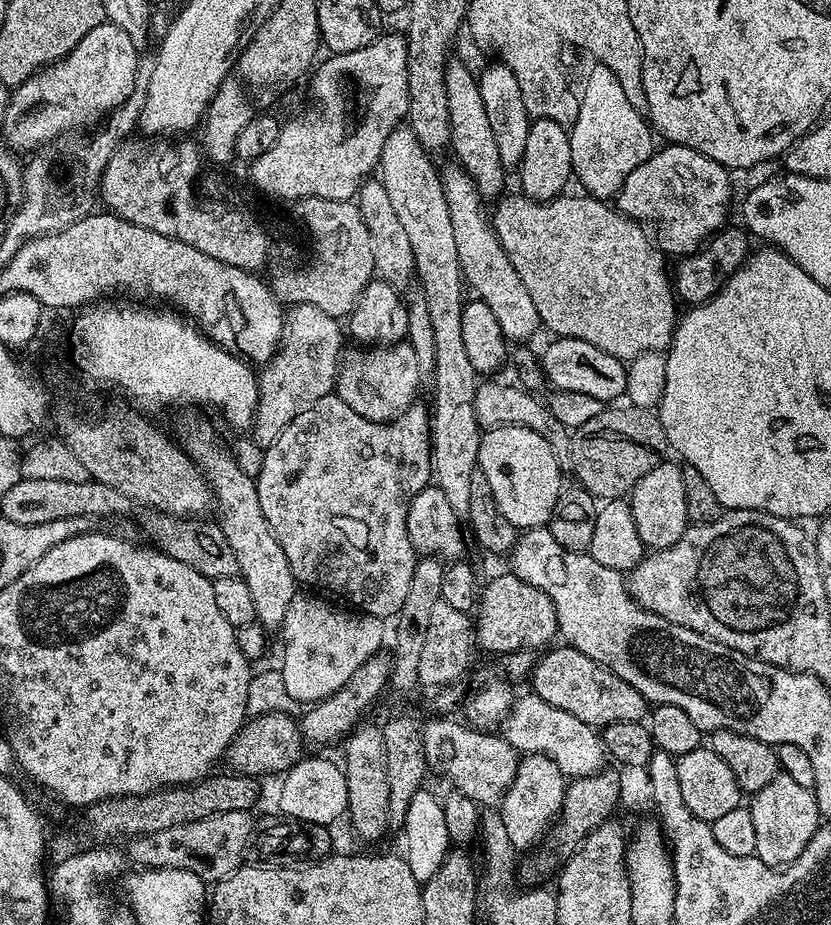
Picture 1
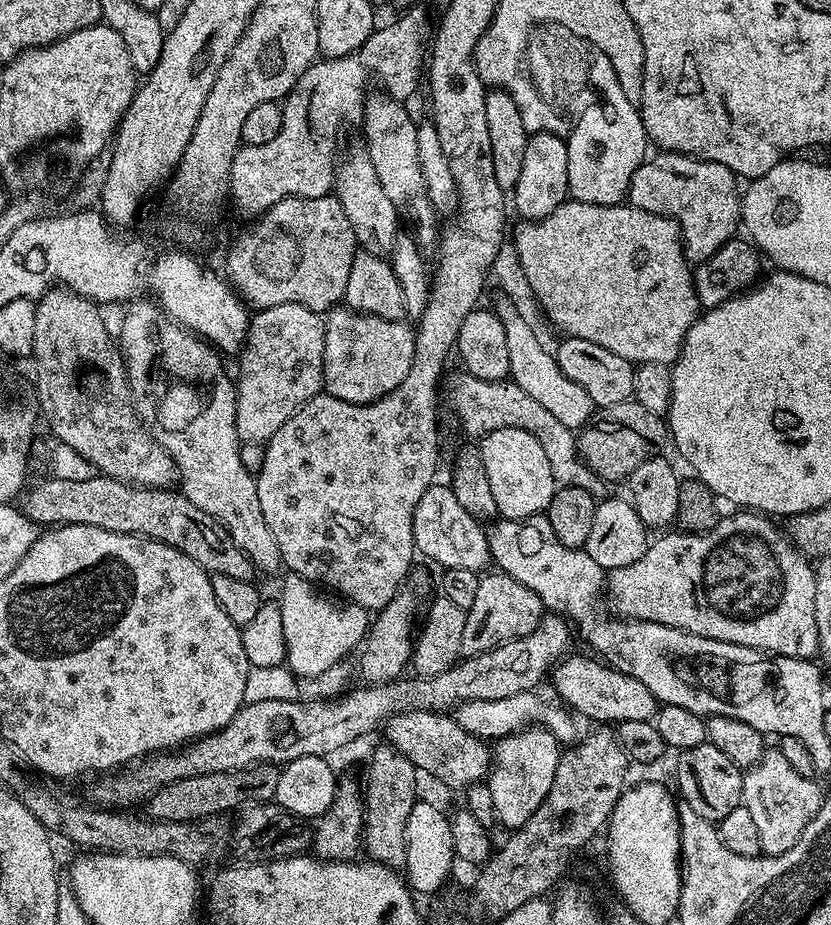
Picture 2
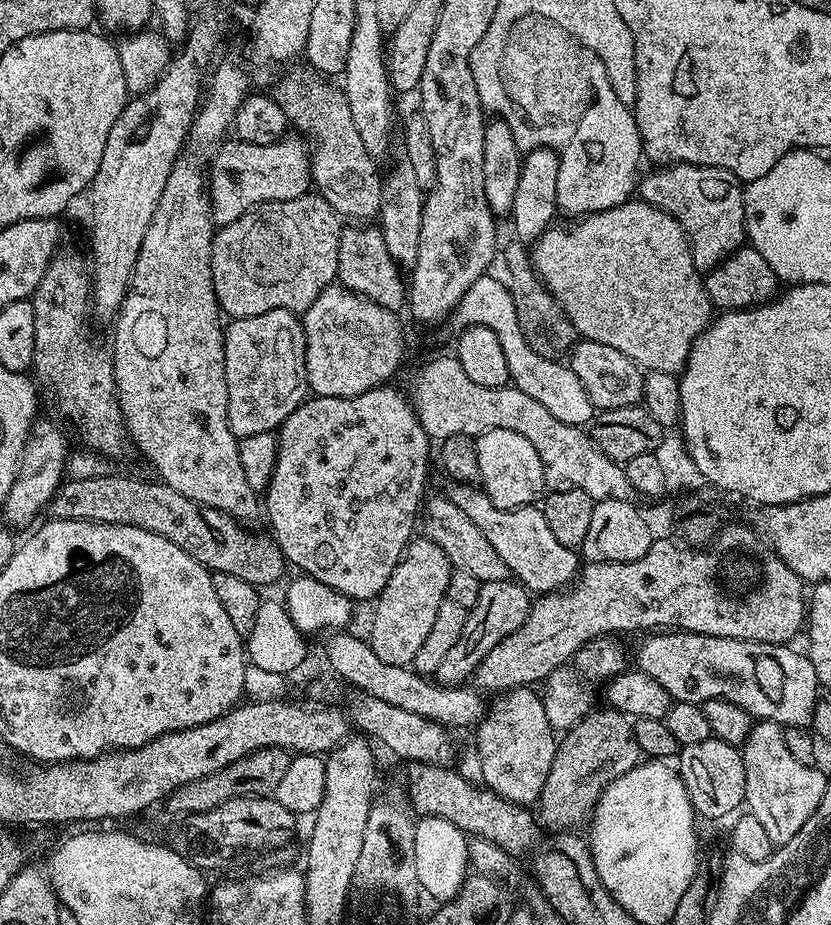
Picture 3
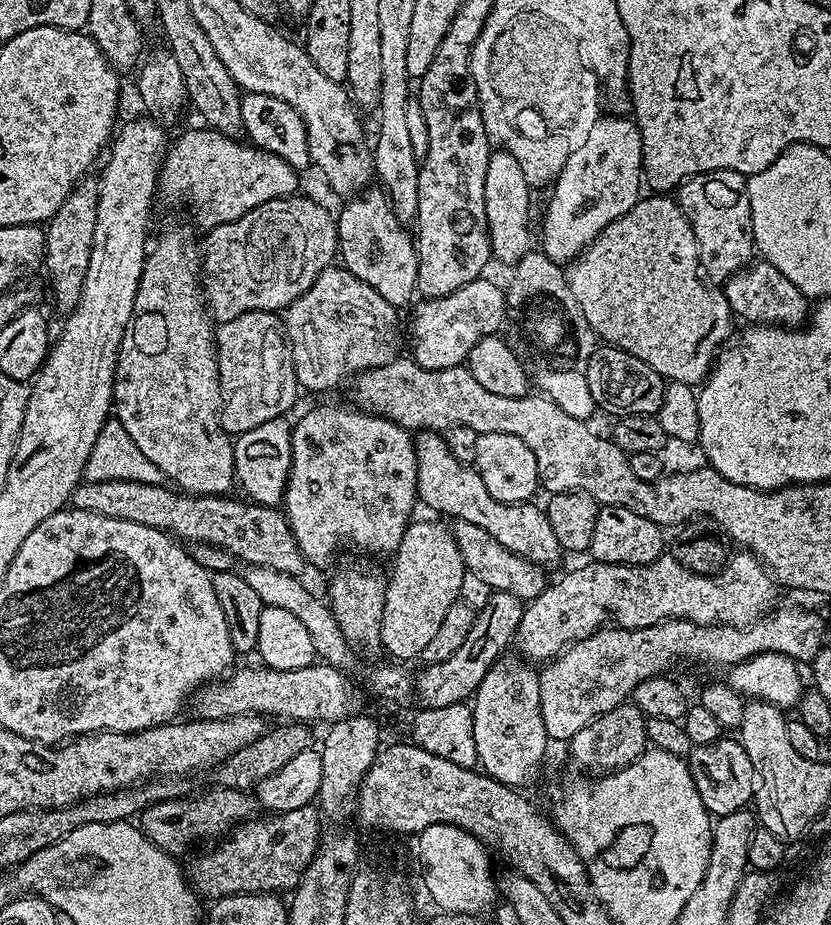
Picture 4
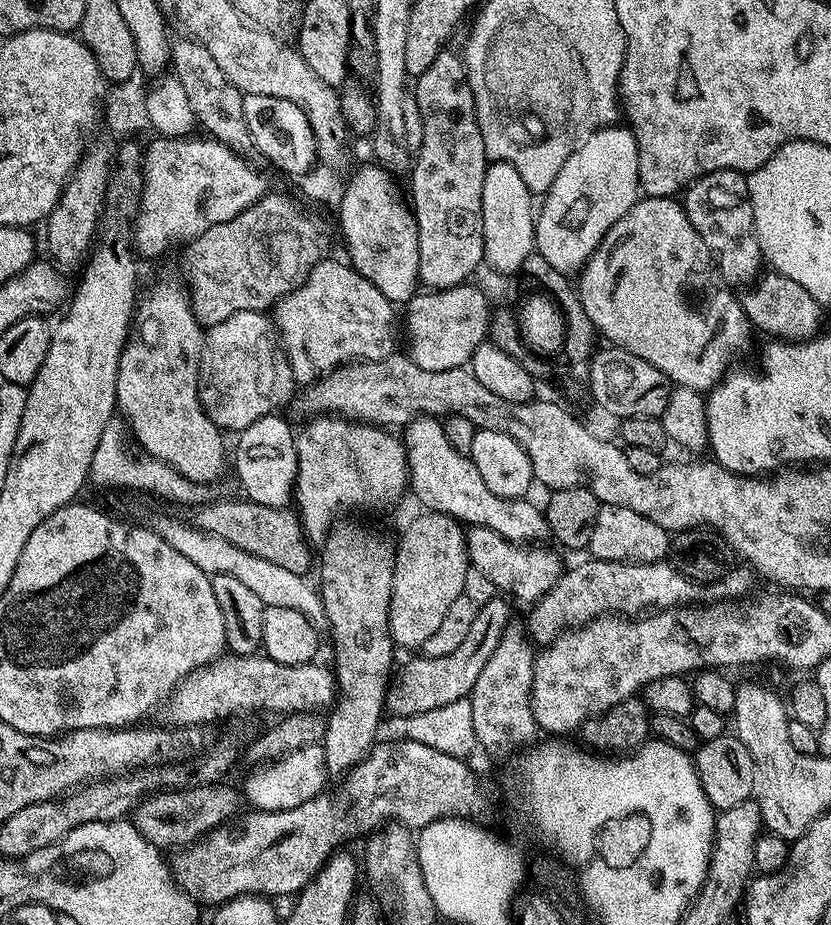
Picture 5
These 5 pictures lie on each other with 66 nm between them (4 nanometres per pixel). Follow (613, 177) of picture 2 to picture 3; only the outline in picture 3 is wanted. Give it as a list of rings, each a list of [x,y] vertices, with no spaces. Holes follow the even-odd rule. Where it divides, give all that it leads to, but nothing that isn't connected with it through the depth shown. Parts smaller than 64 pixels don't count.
[[[601,82],[600,97],[594,97],[594,106],[586,110],[576,136],[562,149],[557,188],[559,211],[572,216],[568,218],[583,218],[633,199],[640,160],[642,145],[633,109],[626,107],[618,94],[612,96],[608,84]]]

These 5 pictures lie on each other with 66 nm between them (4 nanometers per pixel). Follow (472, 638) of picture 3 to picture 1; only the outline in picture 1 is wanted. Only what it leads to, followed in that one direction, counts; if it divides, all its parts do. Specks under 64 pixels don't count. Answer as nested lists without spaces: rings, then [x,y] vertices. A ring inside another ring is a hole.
[[[511,574],[496,576],[485,588],[483,585],[474,616],[474,640],[479,647],[481,644],[486,651],[499,654],[543,649],[553,643],[552,635],[555,637],[557,632],[554,602],[538,586],[530,586],[530,582]]]

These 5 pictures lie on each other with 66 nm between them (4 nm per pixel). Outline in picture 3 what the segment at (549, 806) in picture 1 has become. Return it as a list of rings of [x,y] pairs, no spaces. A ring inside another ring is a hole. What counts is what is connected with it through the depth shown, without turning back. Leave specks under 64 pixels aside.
[[[531,687],[512,688],[493,700],[496,701],[491,701],[490,711],[475,729],[474,747],[482,762],[483,787],[512,804],[535,805],[554,762],[557,733],[550,726],[550,718],[546,718],[546,706],[539,691]]]

